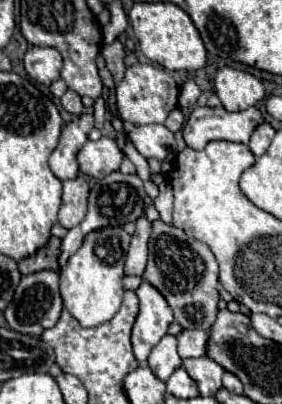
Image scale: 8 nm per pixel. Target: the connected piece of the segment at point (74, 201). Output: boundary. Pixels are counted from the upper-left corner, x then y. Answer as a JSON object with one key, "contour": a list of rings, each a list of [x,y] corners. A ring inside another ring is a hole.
{"contour":[[[76,176],[64,182],[62,194],[62,208],[58,212],[58,222],[64,228],[74,228],[86,216],[86,202],[88,202],[88,182],[84,176]]]}

